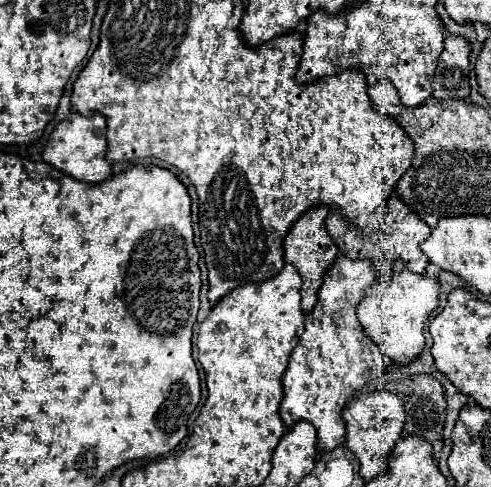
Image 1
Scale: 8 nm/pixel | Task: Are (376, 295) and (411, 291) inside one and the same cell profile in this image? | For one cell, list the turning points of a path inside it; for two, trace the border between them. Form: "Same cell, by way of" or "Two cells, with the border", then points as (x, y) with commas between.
Same cell, by way of (378, 293), (397, 302)

